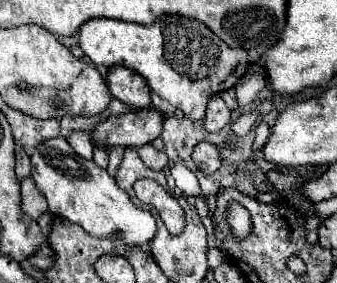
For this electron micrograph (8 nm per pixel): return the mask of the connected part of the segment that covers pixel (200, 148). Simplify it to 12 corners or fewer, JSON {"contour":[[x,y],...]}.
{"contour":[[198,143],[192,153],[204,173],[214,173],[222,165],[212,143]]}

